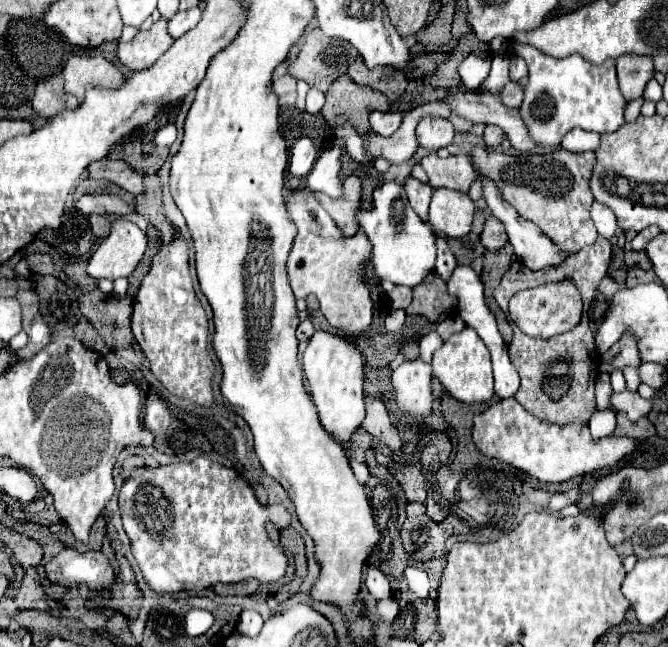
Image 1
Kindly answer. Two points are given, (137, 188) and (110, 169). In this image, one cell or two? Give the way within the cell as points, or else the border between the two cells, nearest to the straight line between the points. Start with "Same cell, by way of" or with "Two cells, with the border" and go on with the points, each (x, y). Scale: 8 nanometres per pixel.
Same cell, by way of (122, 180)

